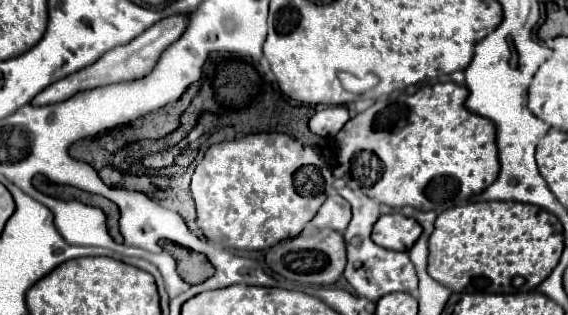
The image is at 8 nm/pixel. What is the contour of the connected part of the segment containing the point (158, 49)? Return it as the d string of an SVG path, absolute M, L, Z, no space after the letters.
M169 16L161 22L157 22L155 26L151 26L149 30L145 30L141 36L137 36L135 40L131 40L129 44L125 46L117 46L113 50L109 50L105 56L101 56L95 64L75 72L75 74L69 74L65 76L63 80L59 82L53 82L49 88L45 88L43 92L39 92L31 104L35 106L43 106L43 104L51 104L51 102L63 102L67 98L71 98L73 94L81 92L81 90L91 90L91 88L97 88L97 86L105 86L105 84L115 84L115 82L125 82L125 80L135 80L135 78L141 78L145 74L151 72L151 68L155 66L155 62L159 60L161 52L173 44L185 30L187 26L187 18L185 16Z

